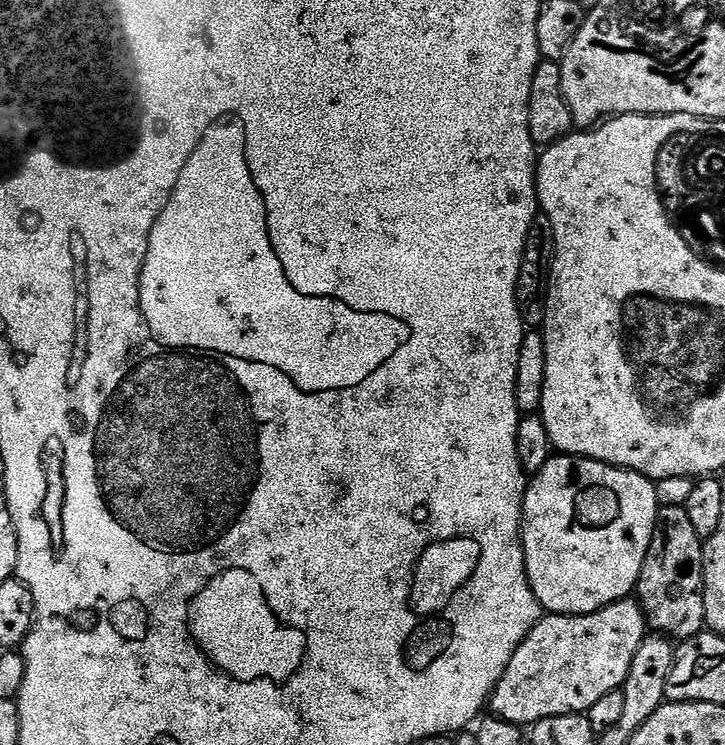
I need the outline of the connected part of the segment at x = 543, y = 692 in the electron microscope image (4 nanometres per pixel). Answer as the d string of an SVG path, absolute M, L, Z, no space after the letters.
M632 598L617 600L585 616L545 615L534 626L534 630L530 630L522 646L518 646L514 658L510 658L510 666L492 691L491 715L508 724L531 726L542 718L575 712L587 714L594 702L606 698L606 694L623 689L624 680L630 674L630 662L634 662L634 654L638 654L638 646L644 641L645 635L644 612Z

